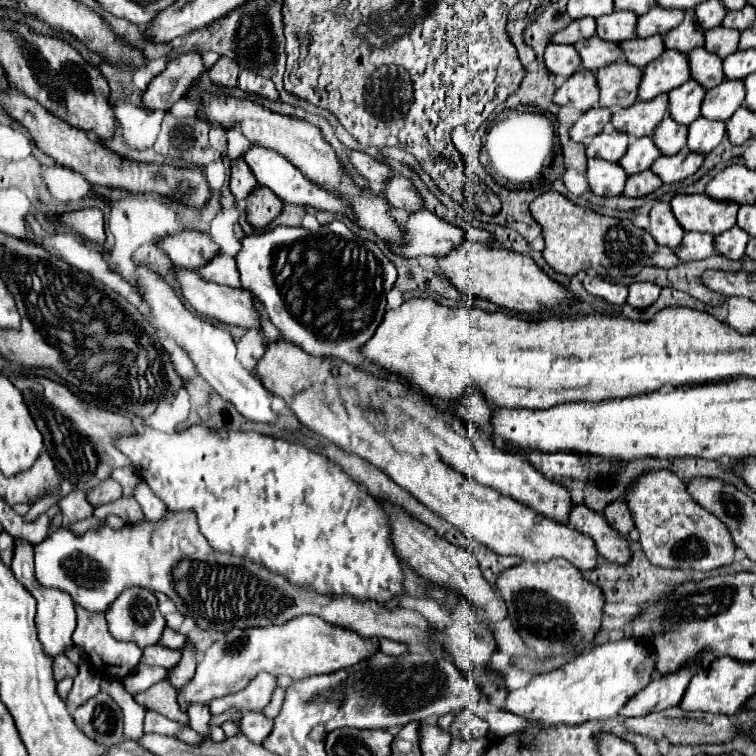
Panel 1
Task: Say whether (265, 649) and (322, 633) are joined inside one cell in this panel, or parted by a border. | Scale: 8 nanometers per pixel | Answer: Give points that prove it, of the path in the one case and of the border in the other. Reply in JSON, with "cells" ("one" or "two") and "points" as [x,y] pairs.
{"cells":"one","points":[[294,635]]}

